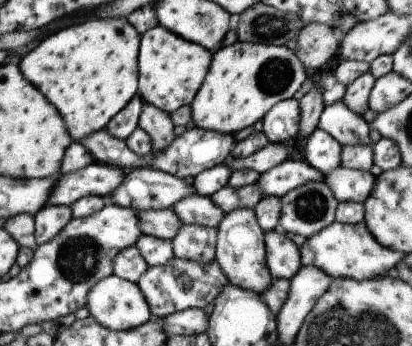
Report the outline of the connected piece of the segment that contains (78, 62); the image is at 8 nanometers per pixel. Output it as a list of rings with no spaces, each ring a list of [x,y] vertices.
[[[95,17],[85,19],[81,22],[71,23],[47,36],[36,46],[33,50],[25,53],[18,62],[18,69],[20,73],[28,80],[48,101],[52,104],[61,118],[66,124],[66,129],[70,134],[72,140],[84,139],[85,135],[89,133],[100,131],[106,128],[106,124],[115,116],[132,98],[137,94],[138,88],[138,68],[137,68],[137,55],[139,46],[140,34],[129,24],[126,17]]]

